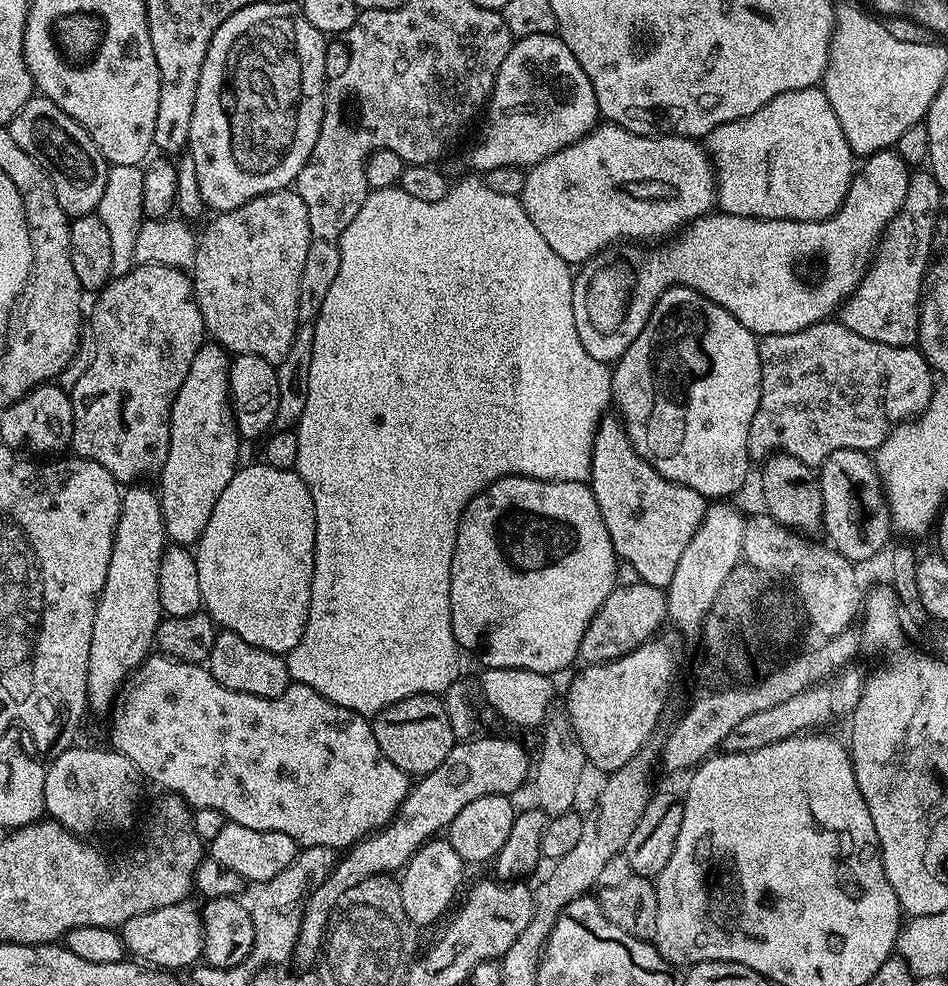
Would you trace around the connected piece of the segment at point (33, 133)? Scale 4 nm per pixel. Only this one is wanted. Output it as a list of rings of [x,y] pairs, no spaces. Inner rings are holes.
[[[39,94],[18,110],[18,114],[7,125],[9,134],[46,170],[50,182],[54,182],[54,194],[58,198],[58,206],[70,218],[87,216],[95,213],[98,202],[102,198],[102,190],[106,188],[106,178],[110,167],[107,160],[100,153],[100,148],[94,146],[90,134],[70,118],[54,102]]]

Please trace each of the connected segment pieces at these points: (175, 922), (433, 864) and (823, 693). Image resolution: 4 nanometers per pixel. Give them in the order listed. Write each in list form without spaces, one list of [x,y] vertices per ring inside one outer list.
[[[179,900],[174,906],[162,906],[162,910],[134,914],[134,918],[121,924],[118,929],[125,949],[137,961],[160,970],[191,969],[201,959],[204,950],[204,918],[194,900]]]
[[[433,838],[424,843],[409,858],[398,876],[406,918],[410,918],[412,924],[423,926],[434,923],[444,911],[447,913],[457,899],[456,891],[464,880],[464,871],[466,871],[464,860],[458,858],[458,850],[450,846],[448,839]]]
[[[849,666],[814,687],[802,690],[802,694],[794,694],[794,698],[782,702],[782,706],[770,706],[770,710],[758,710],[758,714],[738,722],[738,726],[734,726],[734,730],[730,730],[730,734],[724,739],[723,751],[758,750],[762,746],[782,742],[791,736],[799,736],[805,730],[819,729],[816,728],[819,724],[828,724],[835,716],[851,717],[858,706],[858,698],[862,698],[865,683],[865,673],[860,673],[856,666]]]

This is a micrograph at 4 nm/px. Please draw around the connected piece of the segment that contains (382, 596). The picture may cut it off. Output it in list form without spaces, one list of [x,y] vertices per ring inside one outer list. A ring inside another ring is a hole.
[[[468,175],[472,176],[458,181],[457,184],[455,181],[449,187],[448,193],[438,202],[422,202],[419,198],[406,194],[406,190],[402,190],[398,186],[369,191],[366,202],[362,202],[362,210],[358,210],[358,214],[354,214],[354,222],[350,222],[350,226],[346,226],[340,239],[338,275],[334,277],[334,283],[330,285],[330,291],[326,294],[326,299],[322,301],[322,310],[318,310],[316,315],[314,342],[310,354],[310,374],[308,375],[310,390],[306,394],[306,410],[302,410],[300,423],[294,428],[298,438],[298,462],[294,471],[300,475],[302,482],[306,482],[306,486],[314,498],[316,553],[314,554],[314,574],[312,575],[306,630],[302,630],[302,638],[298,642],[298,646],[294,646],[294,650],[290,650],[286,654],[288,675],[295,683],[310,686],[315,692],[322,694],[322,698],[326,698],[338,706],[346,706],[346,710],[354,710],[358,715],[369,718],[375,717],[377,712],[388,708],[394,702],[400,702],[402,698],[444,694],[457,683],[456,675],[460,672],[461,653],[458,651],[450,618],[450,570],[452,569],[452,551],[456,545],[458,526],[468,503],[479,492],[486,490],[486,486],[490,486],[495,480],[500,480],[504,476],[529,476],[535,480],[565,480],[566,482],[591,481],[594,434],[600,423],[600,417],[605,415],[613,403],[612,368],[598,362],[598,358],[590,358],[590,354],[586,354],[586,350],[582,346],[582,338],[578,338],[578,326],[574,326],[573,269],[565,260],[558,258],[558,254],[554,254],[554,250],[550,250],[546,238],[542,238],[542,234],[538,234],[538,229],[534,227],[534,222],[530,222],[526,210],[521,206],[517,197],[510,194],[497,194],[494,190],[490,190],[490,186],[486,186],[486,182],[479,175]]]

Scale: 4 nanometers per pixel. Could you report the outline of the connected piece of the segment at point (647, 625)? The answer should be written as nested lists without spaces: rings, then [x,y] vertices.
[[[641,583],[613,588],[598,614],[594,614],[590,626],[586,626],[586,634],[582,634],[579,659],[584,660],[585,665],[605,664],[617,656],[633,652],[665,627],[667,611],[668,601],[663,588]]]

